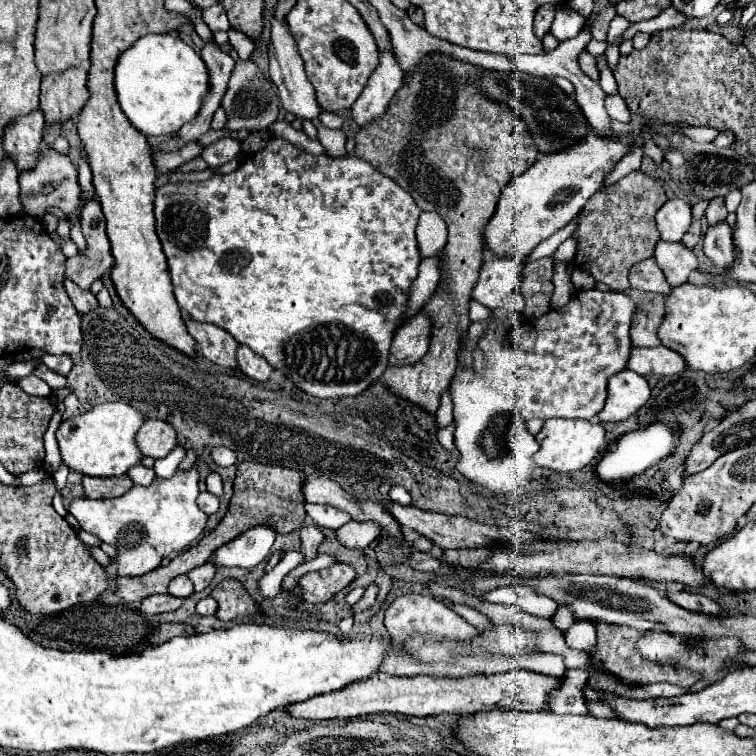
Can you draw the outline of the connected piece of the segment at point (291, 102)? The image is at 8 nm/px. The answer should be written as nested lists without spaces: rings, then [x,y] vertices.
[[[273,19],[273,31],[271,31],[271,45],[269,45],[269,77],[271,81],[277,85],[279,89],[279,99],[281,105],[287,113],[293,113],[299,119],[317,119],[321,113],[321,107],[315,101],[315,91],[313,85],[309,83],[305,69],[303,69],[303,59],[293,43],[291,31],[287,27],[287,23]]]

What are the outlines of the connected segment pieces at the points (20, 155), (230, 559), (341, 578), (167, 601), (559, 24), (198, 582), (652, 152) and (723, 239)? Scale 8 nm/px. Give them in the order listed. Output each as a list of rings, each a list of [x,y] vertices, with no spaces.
[[[33,111],[13,121],[5,133],[5,151],[19,171],[33,169],[39,161],[39,143],[43,139],[43,113]]]
[[[253,527],[219,547],[213,563],[223,567],[255,567],[267,557],[273,541],[275,531],[271,527]]]
[[[333,563],[327,569],[307,573],[299,579],[303,601],[307,603],[327,603],[341,589],[345,589],[355,579],[355,569],[347,563]]]
[[[169,593],[165,595],[149,595],[141,603],[141,611],[145,615],[155,615],[155,613],[165,613],[165,611],[175,611],[183,605],[183,599],[173,597]]]
[[[559,5],[555,21],[551,25],[551,35],[555,35],[557,41],[567,41],[579,35],[583,25],[585,25],[585,17],[581,17],[569,5]]]
[[[207,561],[207,563],[195,567],[195,569],[191,569],[191,571],[187,573],[187,577],[189,577],[189,579],[193,581],[193,585],[195,585],[195,591],[207,589],[209,583],[211,583],[211,579],[213,579],[213,575],[215,575],[215,565],[213,565],[211,561]]]
[[[647,140],[643,144],[644,153],[650,156],[656,163],[656,165],[660,165],[663,160],[663,153],[661,149],[656,145],[653,140]]]
[[[717,223],[715,227],[709,227],[703,239],[703,253],[713,261],[715,267],[731,267],[731,263],[735,261],[735,251],[731,241],[731,229],[727,223]]]

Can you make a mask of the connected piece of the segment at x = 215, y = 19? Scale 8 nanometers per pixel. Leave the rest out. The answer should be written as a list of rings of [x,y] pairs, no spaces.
[[[213,5],[213,7],[205,9],[203,11],[203,21],[207,23],[207,27],[211,31],[229,31],[231,29],[231,25],[227,21],[227,15],[225,15],[221,5]]]

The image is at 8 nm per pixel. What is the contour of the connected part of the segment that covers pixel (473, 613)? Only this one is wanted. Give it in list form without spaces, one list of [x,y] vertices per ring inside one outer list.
[[[451,603],[451,609],[453,609],[455,613],[459,613],[465,621],[469,621],[471,625],[475,625],[477,629],[483,629],[483,631],[489,631],[489,629],[491,629],[491,621],[489,621],[489,617],[485,617],[485,615],[479,613],[477,609],[473,609],[473,607],[465,607],[465,605],[453,605],[453,603]]]

